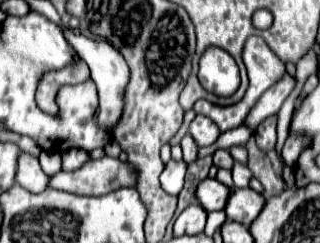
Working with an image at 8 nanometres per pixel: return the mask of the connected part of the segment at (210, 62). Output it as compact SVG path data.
M211 47L201 55L197 77L207 91L219 97L233 95L239 85L239 69L235 60L227 55L227 51L217 47Z

